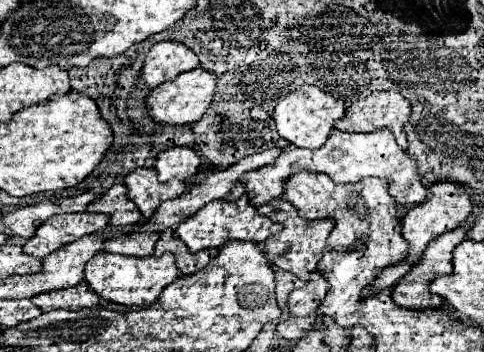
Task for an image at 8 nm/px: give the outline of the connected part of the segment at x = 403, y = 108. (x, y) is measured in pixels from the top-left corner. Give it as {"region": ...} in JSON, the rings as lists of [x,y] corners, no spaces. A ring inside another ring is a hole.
{"region":[[[372,92],[366,98],[356,100],[346,116],[334,124],[344,132],[372,132],[378,128],[392,130],[396,142],[406,150],[404,124],[410,118],[410,102],[398,92]]]}

